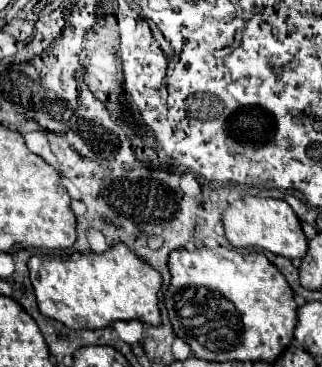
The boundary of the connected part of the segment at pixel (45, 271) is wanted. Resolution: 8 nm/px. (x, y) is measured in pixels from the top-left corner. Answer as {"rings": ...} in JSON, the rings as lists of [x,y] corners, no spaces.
{"rings":[[[121,242],[103,254],[75,252],[65,258],[49,254],[31,256],[27,266],[41,314],[71,330],[97,330],[111,326],[115,320],[139,320],[153,326],[161,322],[157,306],[157,292],[163,284],[161,274]]]}

